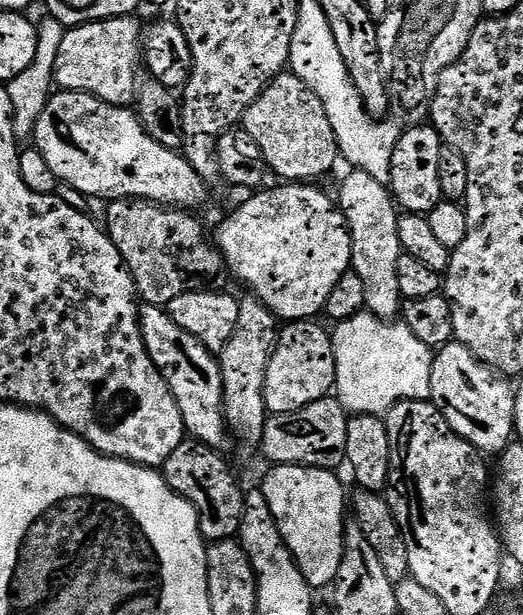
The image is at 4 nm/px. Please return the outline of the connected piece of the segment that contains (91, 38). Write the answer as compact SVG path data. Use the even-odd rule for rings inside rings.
M134 17L106 18L70 27L61 42L54 68L54 83L65 92L92 94L111 106L130 107L135 82L143 74L143 26Z

